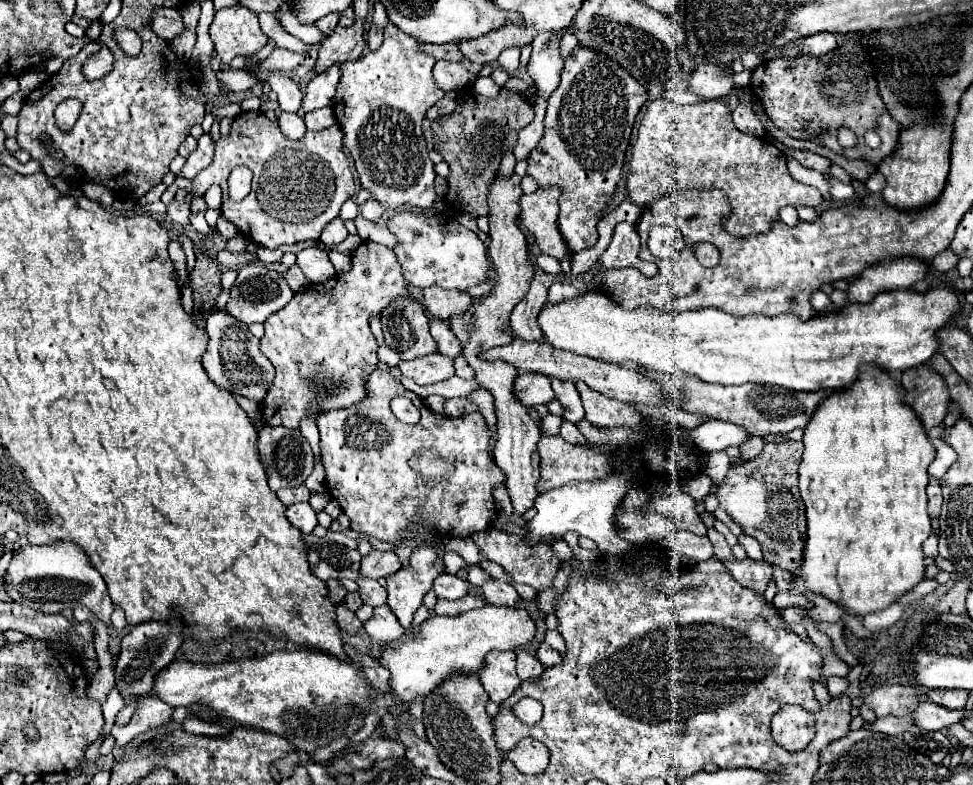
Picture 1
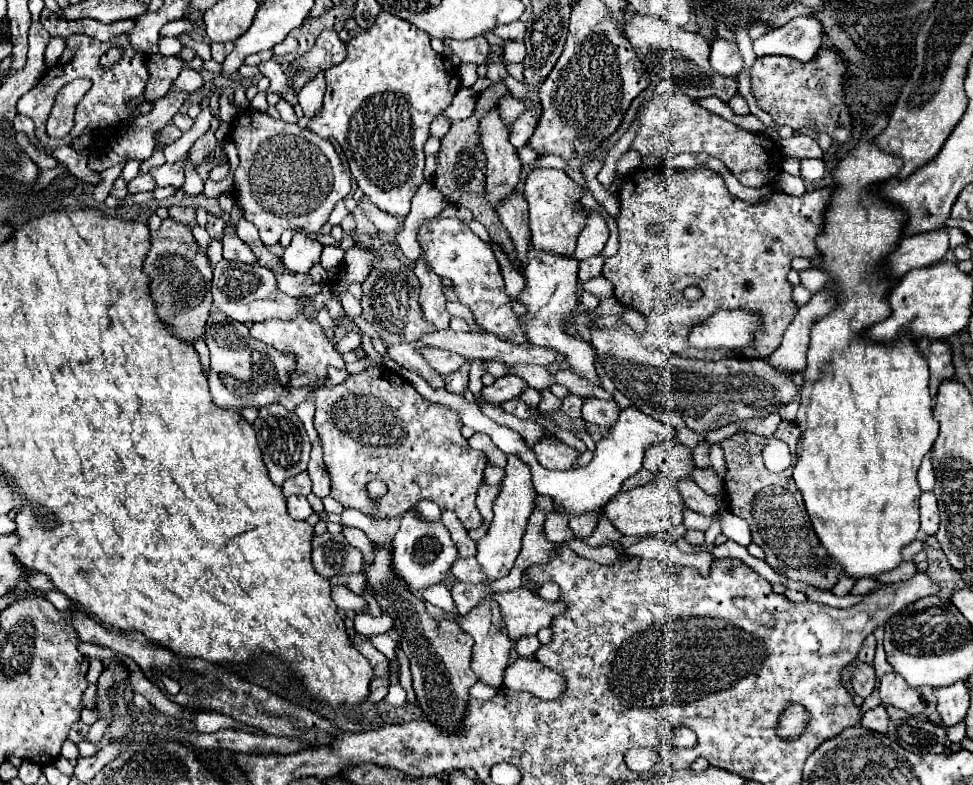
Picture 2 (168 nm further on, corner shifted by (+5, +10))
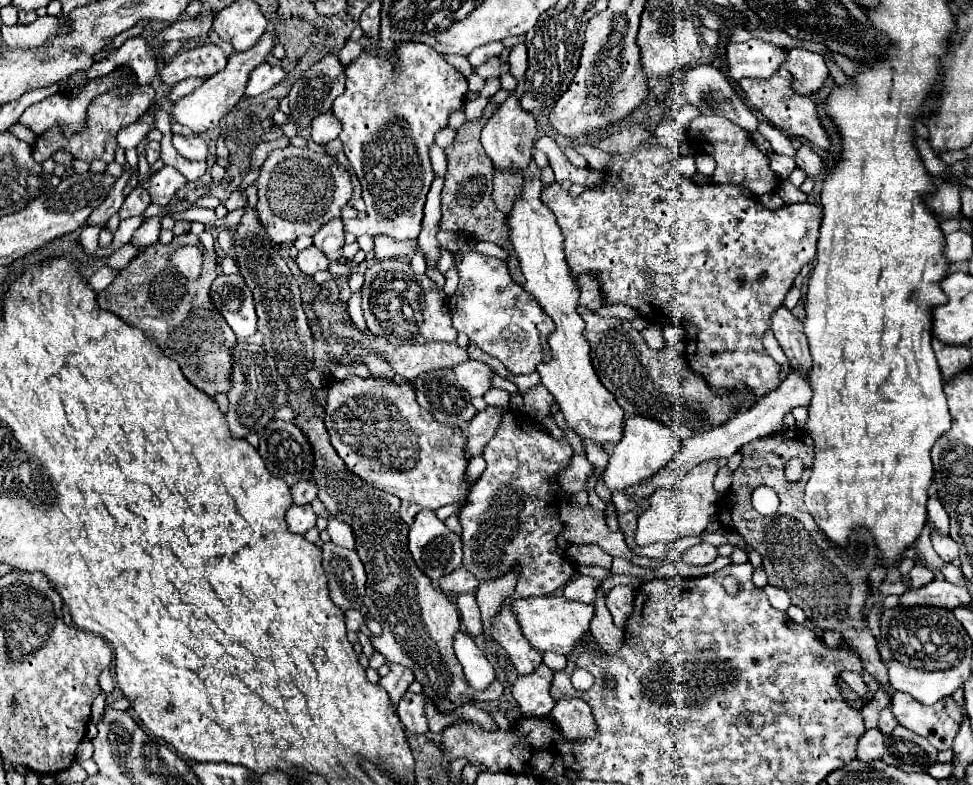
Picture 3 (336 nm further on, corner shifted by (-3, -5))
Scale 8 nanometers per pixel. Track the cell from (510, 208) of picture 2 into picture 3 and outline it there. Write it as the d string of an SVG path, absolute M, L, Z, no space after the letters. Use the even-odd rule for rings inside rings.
M496 171L492 197L494 197L496 207L504 215L510 215L512 213L512 207L514 207L516 199L520 199L520 195L522 195L522 185L524 185L524 177L520 173Z

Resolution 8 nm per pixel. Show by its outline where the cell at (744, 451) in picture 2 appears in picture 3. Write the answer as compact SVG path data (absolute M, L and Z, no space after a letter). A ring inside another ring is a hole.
M798 429L778 431L768 437L754 439L746 443L742 449L742 463L732 475L732 485L720 499L718 519L726 529L742 535L754 551L762 555L762 569L768 575L768 583L788 591L792 605L800 607L810 621L820 629L836 629L842 631L842 639L848 647L852 647L864 661L864 671L872 673L882 687L888 687L888 673L880 653L876 653L876 639L866 627L862 619L862 607L868 597L866 579L870 573L870 559L858 559L854 553L840 551L814 523L812 515L804 507L804 485L810 477L814 445L812 439ZM790 459L804 461L802 479L796 483L786 481L784 469ZM760 485L774 489L780 497L778 513L772 517L760 515L752 509L752 491Z

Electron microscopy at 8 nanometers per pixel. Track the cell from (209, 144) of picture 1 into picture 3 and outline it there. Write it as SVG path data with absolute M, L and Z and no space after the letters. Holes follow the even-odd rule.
M162 167L158 173L154 173L150 177L150 197L152 197L152 203L158 203L158 205L168 205L170 199L182 189L188 185L188 179L178 173L174 167Z

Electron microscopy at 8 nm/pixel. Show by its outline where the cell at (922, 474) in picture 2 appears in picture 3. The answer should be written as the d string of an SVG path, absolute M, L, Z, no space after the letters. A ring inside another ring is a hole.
M928 497L928 517L940 533L948 533L948 515L936 497Z

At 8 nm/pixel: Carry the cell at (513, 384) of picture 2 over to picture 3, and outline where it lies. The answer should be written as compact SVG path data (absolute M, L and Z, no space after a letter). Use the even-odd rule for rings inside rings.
M486 407L484 411L478 411L466 431L468 443L466 443L466 457L474 457L480 455L486 447L486 443L494 437L494 433L498 431L498 423L500 423L500 411L504 411L502 407Z

